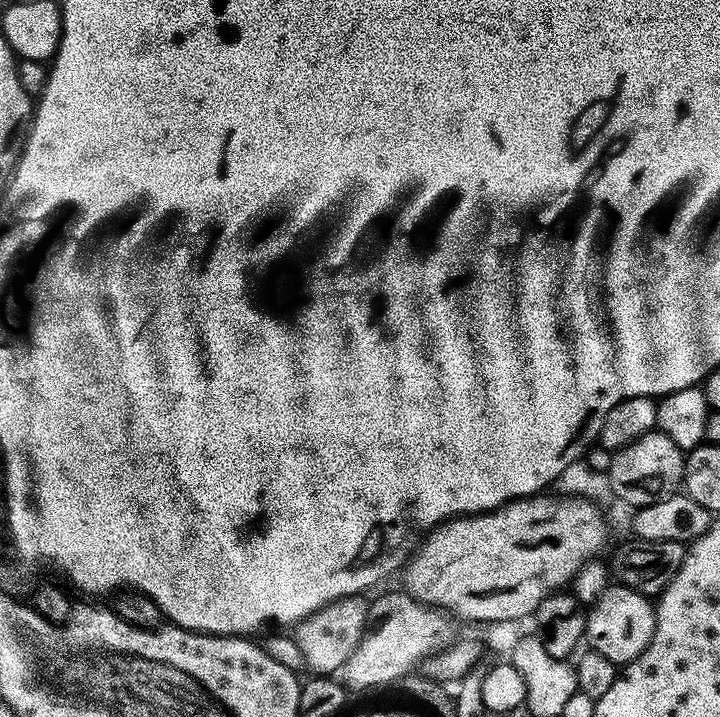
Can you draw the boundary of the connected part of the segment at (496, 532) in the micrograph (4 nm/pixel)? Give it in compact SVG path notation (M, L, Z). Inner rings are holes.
M537 494L526 496L519 500L509 500L508 503L493 508L490 512L477 512L470 516L454 516L451 520L445 520L438 527L433 528L421 539L417 549L412 554L411 560L406 565L408 572L408 585L406 590L416 600L424 604L432 604L435 608L442 608L445 612L461 621L467 620L500 620L519 618L523 615L531 616L536 608L552 593L561 591L565 586L571 585L572 580L580 572L580 567L588 560L597 559L601 555L604 543L608 540L608 524L600 513L600 508L592 500L584 496L548 496L549 494Z

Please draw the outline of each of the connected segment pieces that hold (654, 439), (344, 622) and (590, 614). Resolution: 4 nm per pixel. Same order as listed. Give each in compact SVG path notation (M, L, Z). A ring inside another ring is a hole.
M659 430L642 434L625 448L613 451L613 461L606 473L606 479L612 483L612 492L620 500L631 506L652 504L655 500L663 500L671 496L683 485L684 462L686 454L674 441Z
M363 595L343 596L340 600L322 606L314 614L295 625L294 635L298 650L302 650L304 663L316 674L336 674L354 654L358 642L370 623L370 604Z
M609 586L596 603L587 609L583 639L587 647L617 666L629 664L646 650L656 629L656 610L653 601L623 586Z

